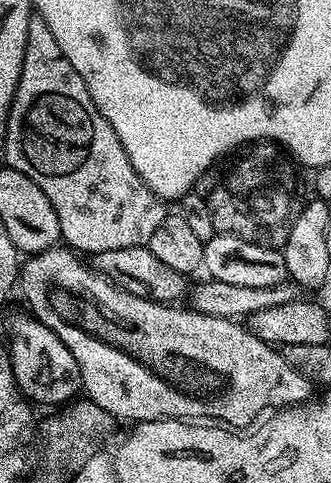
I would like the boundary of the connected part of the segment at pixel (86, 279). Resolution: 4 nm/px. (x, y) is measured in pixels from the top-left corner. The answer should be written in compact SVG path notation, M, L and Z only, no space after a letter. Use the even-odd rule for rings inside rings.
M60 249L33 254L25 261L28 262L25 266L23 263L18 278L22 286L24 282L24 294L28 297L29 307L37 307L42 298L46 300L51 283L62 288L65 282L70 283L66 294L74 305L84 302L86 294L96 296L96 300L104 302L106 306L122 304L122 320L124 326L128 326L126 344L122 334L122 346L136 354L137 358L144 359L148 365L156 366L164 378L172 378L172 382L180 382L184 390L192 390L192 394L208 398L208 402L216 406L216 420L229 427L248 428L253 425L252 418L259 419L273 408L309 401L311 394L308 393L314 390L313 383L290 368L283 353L254 336L247 325L230 318L199 314L191 308L179 310L181 307L176 304L151 302L148 298L134 296L121 290L115 282L95 269L87 270L71 249ZM130 324L134 324L134 330L130 330Z

